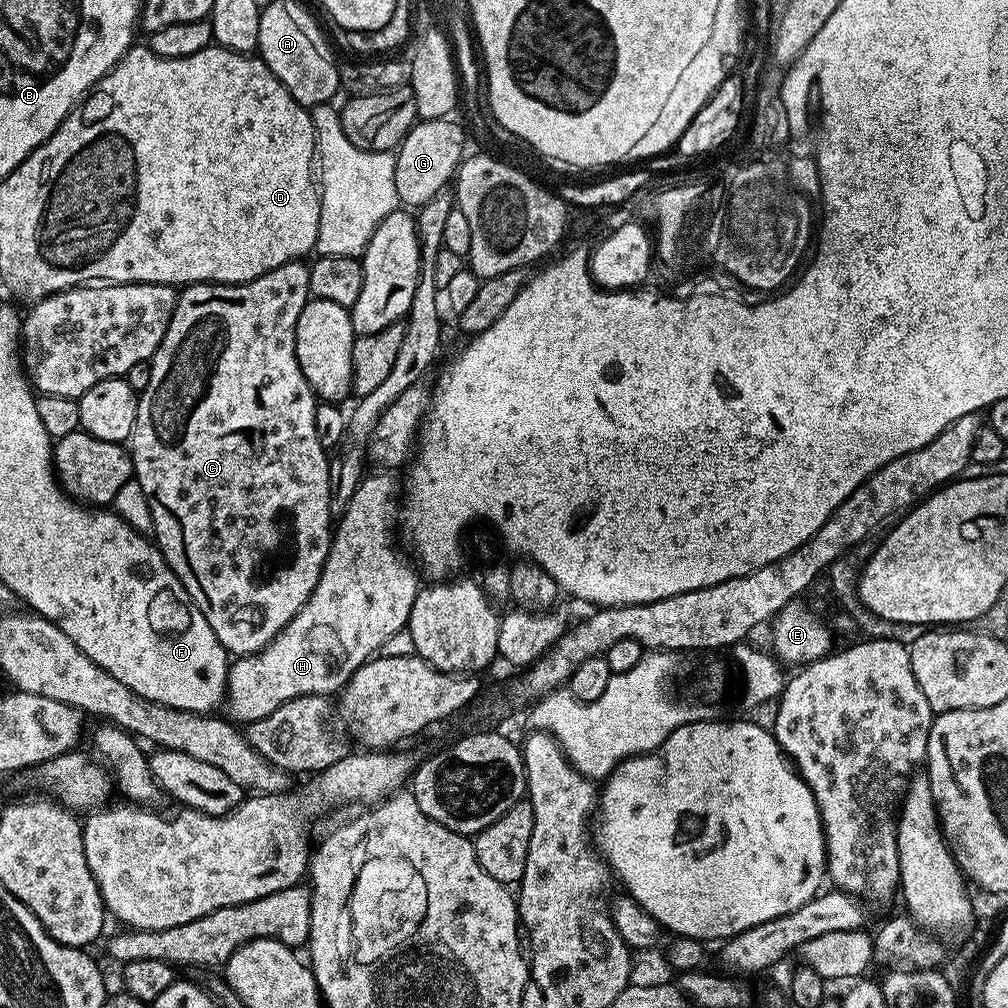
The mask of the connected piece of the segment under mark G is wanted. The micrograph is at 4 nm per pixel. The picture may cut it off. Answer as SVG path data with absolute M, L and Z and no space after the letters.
M455 119L420 120L405 134L395 149L396 157L396 198L409 204L412 210L430 202L434 194L445 191L453 183L456 171L460 169L460 128Z

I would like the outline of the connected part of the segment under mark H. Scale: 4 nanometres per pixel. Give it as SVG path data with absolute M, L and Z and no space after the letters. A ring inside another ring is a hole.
M365 475L358 490L354 490L354 498L350 498L348 507L335 521L332 545L318 578L318 586L314 586L302 610L290 618L286 627L262 651L231 661L226 693L229 721L247 726L266 718L266 714L274 714L278 706L299 696L331 697L339 693L350 677L379 653L388 638L407 629L410 610L414 606L414 598L420 593L422 581L416 577L413 561L408 561L396 549L396 536L392 533L392 516L394 520L398 512L398 488L396 492L396 480L392 477L395 475L380 475L384 476Z

